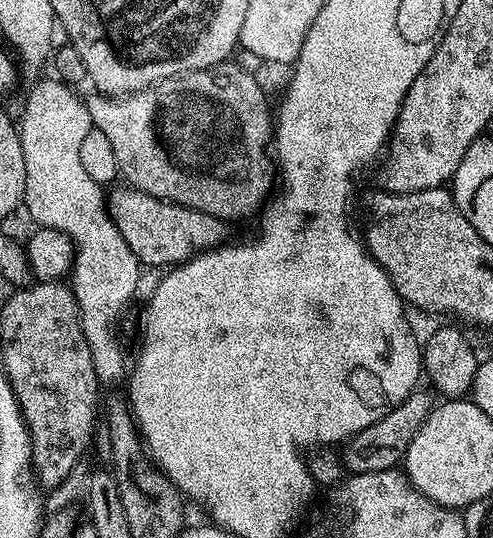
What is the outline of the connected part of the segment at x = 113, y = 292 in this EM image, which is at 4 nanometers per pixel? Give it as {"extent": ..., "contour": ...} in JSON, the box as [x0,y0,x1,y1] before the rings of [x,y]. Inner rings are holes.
{"extent":[20,78,140,385],"contour":[[[57,78],[49,79],[39,79],[31,87],[35,88],[26,96],[22,120],[20,116],[26,175],[22,204],[35,225],[60,230],[74,243],[72,291],[78,303],[84,338],[92,354],[92,366],[99,381],[106,385],[122,375],[123,379],[128,372],[128,360],[126,364],[122,348],[114,337],[114,327],[138,288],[140,265],[128,242],[124,242],[124,234],[120,234],[112,222],[103,185],[92,182],[80,162],[80,146],[92,126],[85,99],[78,97],[71,85]]]}

